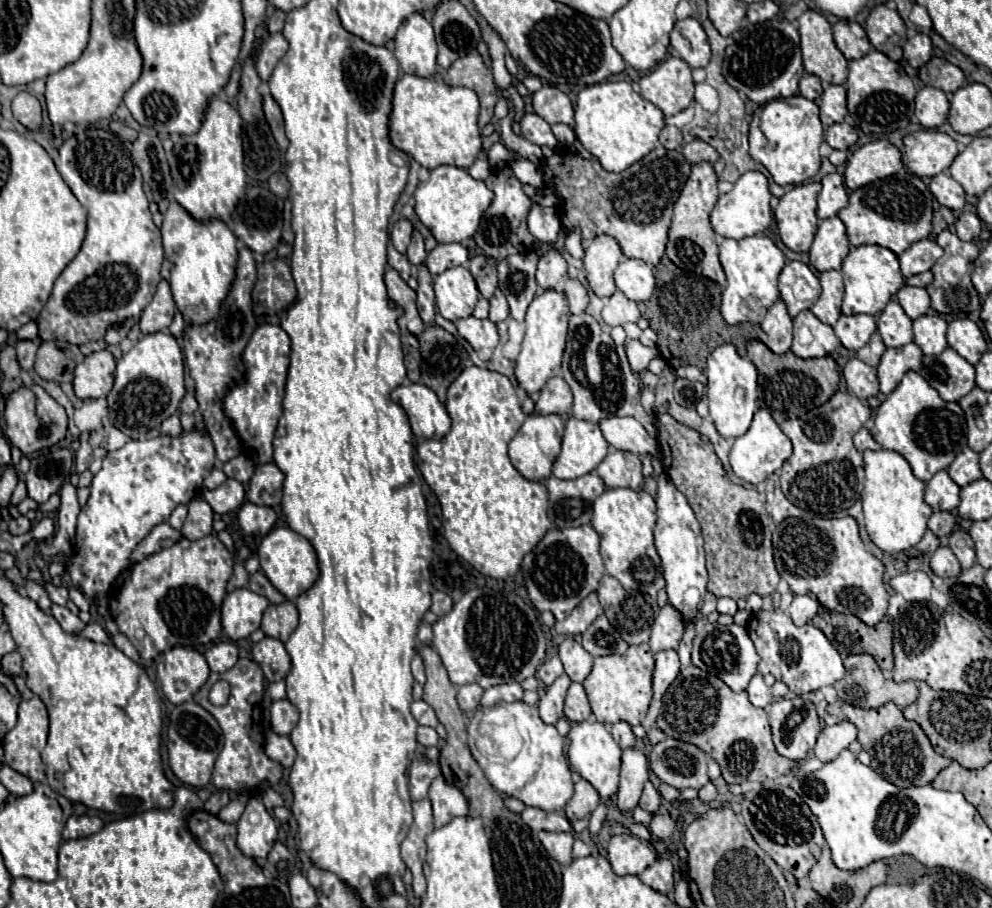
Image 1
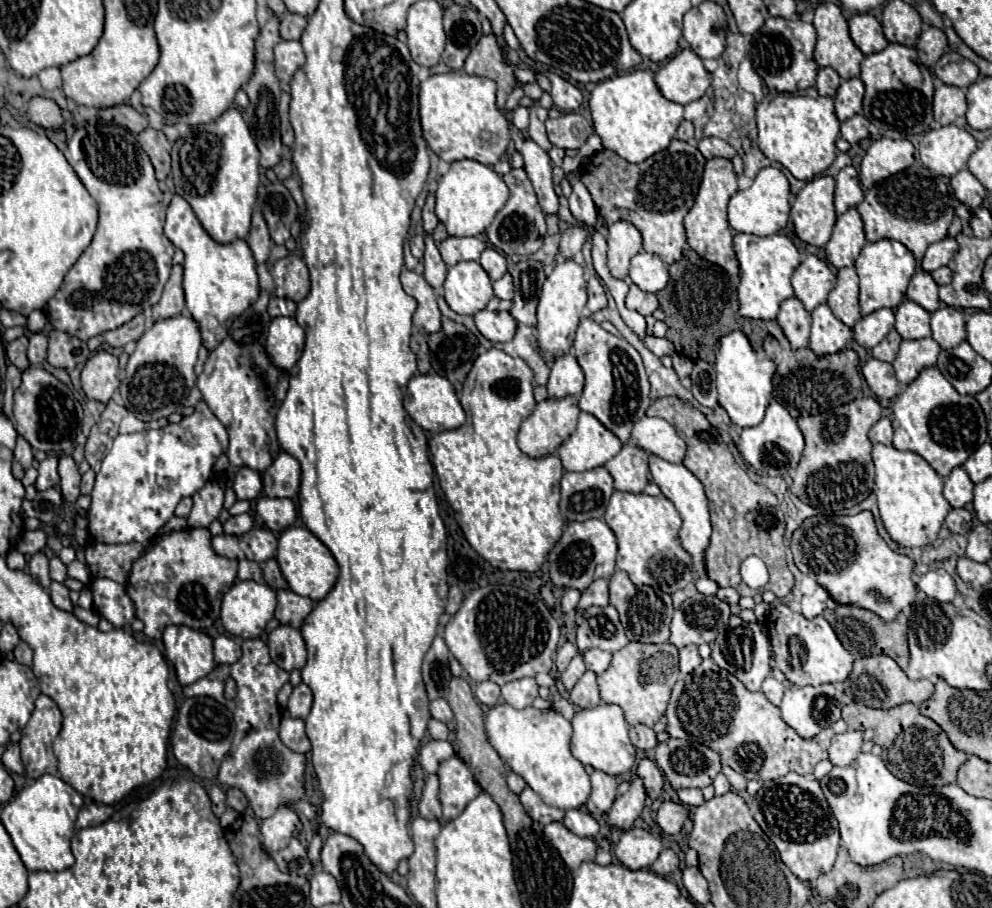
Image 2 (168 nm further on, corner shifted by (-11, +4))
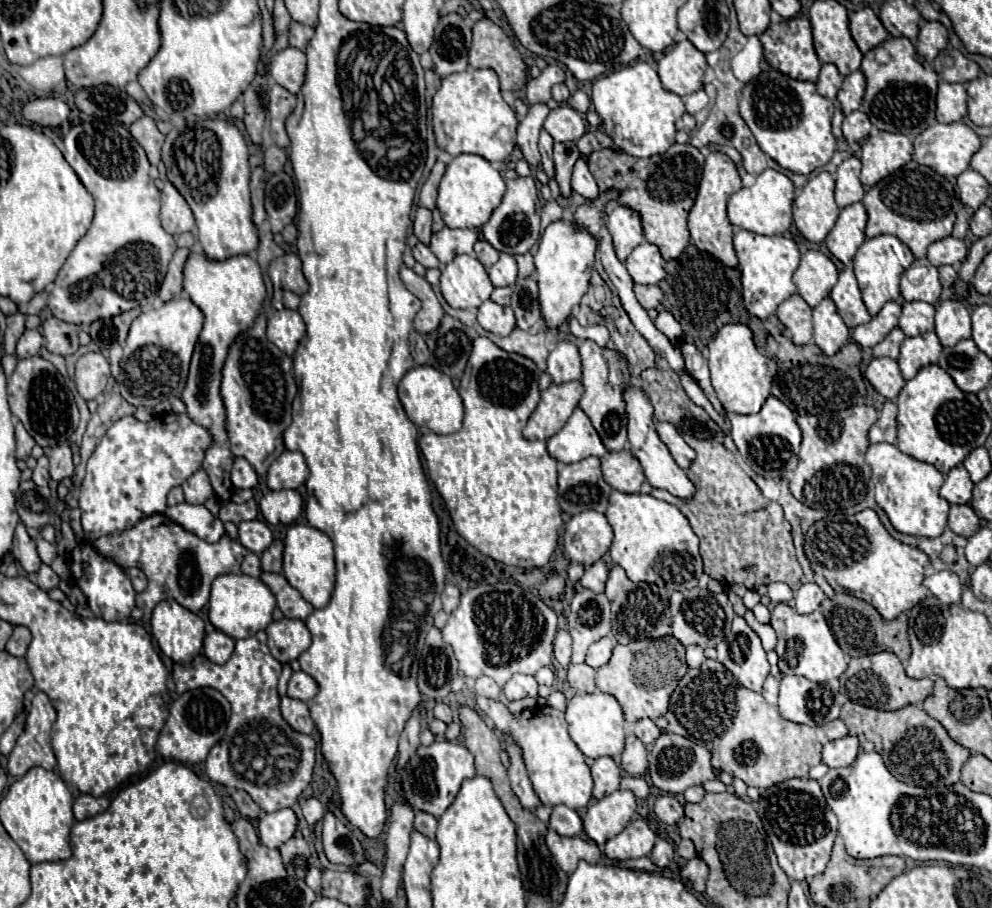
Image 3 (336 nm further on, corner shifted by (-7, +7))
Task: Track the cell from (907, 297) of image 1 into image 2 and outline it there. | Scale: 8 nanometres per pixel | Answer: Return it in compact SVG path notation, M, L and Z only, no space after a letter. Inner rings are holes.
M920 272L920 274L912 276L906 296L910 300L914 300L916 304L920 304L928 312L934 312L934 310L940 308L938 286L936 286L936 282L932 280L932 276L928 272Z

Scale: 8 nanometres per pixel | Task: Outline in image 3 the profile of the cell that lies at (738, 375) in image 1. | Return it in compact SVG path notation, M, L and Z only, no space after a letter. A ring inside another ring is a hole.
M742 323L724 325L708 343L708 361L712 387L716 391L716 397L722 401L724 409L740 415L758 413L760 407L770 397L772 379L776 375L776 363L766 355L762 355L754 345L750 327Z

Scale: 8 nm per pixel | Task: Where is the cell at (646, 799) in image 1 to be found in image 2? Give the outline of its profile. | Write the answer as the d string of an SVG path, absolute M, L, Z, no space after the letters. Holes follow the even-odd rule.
M646 758L646 760L640 760L636 774L644 780L644 786L646 786L648 796L652 800L658 800L660 794L662 794L662 786L664 786L664 776L662 776L660 768L652 760Z

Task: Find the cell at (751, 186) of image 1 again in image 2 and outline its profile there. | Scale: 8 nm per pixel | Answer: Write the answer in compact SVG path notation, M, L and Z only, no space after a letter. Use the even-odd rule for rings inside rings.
M762 168L754 179L738 176L738 191L728 202L728 222L736 232L770 236L782 230L790 214L790 184L778 168Z

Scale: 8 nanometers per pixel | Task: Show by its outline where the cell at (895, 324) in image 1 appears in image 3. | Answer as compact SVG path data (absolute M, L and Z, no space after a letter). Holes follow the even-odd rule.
M924 301L904 303L898 327L908 337L916 337L916 335L934 331L934 311L936 311L936 307L930 303L924 303Z

